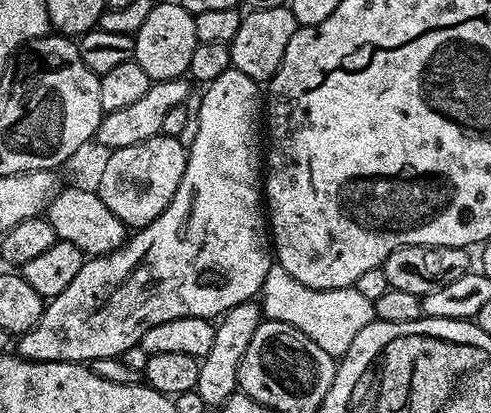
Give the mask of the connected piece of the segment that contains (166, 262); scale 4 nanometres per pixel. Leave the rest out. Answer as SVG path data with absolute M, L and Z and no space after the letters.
M233 68L220 72L216 80L212 80L204 92L201 91L200 112L193 127L194 139L188 142L186 167L184 176L180 180L180 188L176 188L176 196L147 226L135 229L126 239L126 245L110 254L100 254L83 261L80 272L72 279L72 284L60 292L60 296L49 299L45 303L40 320L31 330L21 335L16 342L17 357L27 358L33 362L80 362L88 364L97 358L117 358L128 348L141 343L144 332L148 328L156 328L156 324L164 324L164 320L176 320L184 316L217 319L227 310L236 308L242 302L251 301L261 291L264 280L268 276L272 265L272 238L268 233L268 218L264 213L264 94L259 83L252 80L252 76L244 76L244 72Z

